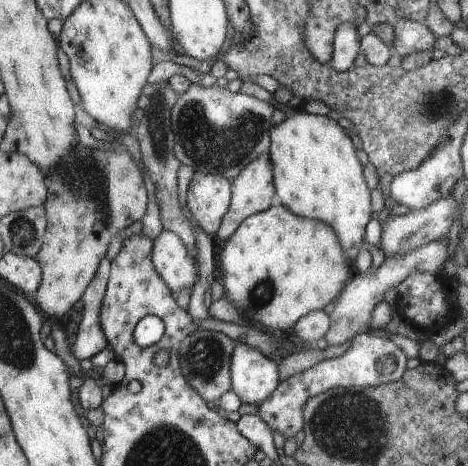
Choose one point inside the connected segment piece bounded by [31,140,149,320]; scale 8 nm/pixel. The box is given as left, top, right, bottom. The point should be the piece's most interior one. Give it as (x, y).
(93, 195)

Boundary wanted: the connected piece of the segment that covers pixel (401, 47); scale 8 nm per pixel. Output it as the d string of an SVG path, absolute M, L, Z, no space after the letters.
M406 18L398 20L394 25L394 53L406 56L420 50L434 51L437 38L423 22Z

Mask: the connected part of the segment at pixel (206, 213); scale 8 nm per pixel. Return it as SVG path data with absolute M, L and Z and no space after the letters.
M195 173L187 190L187 205L198 226L215 236L231 203L231 181L212 173Z

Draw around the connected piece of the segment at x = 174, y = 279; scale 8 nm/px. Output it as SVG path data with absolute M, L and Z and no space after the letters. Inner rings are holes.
M165 230L153 242L152 262L166 286L174 295L180 290L192 290L198 282L198 267L182 238Z

